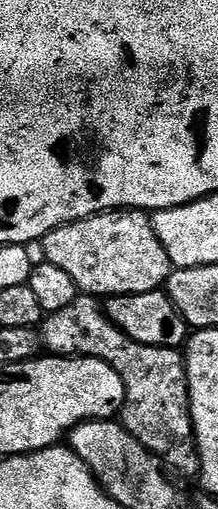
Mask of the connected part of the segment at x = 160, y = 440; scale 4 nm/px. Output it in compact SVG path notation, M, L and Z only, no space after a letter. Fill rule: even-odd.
M80 296L61 308L61 312L46 315L41 323L41 346L48 355L57 358L96 358L113 368L117 376L121 376L121 384L125 384L125 400L121 411L121 424L152 454L160 459L167 458L166 465L179 474L199 473L199 456L195 449L193 431L191 429L191 397L187 387L187 363L178 349L170 346L146 346L133 340L121 328L111 323L106 309L100 299L95 296Z

